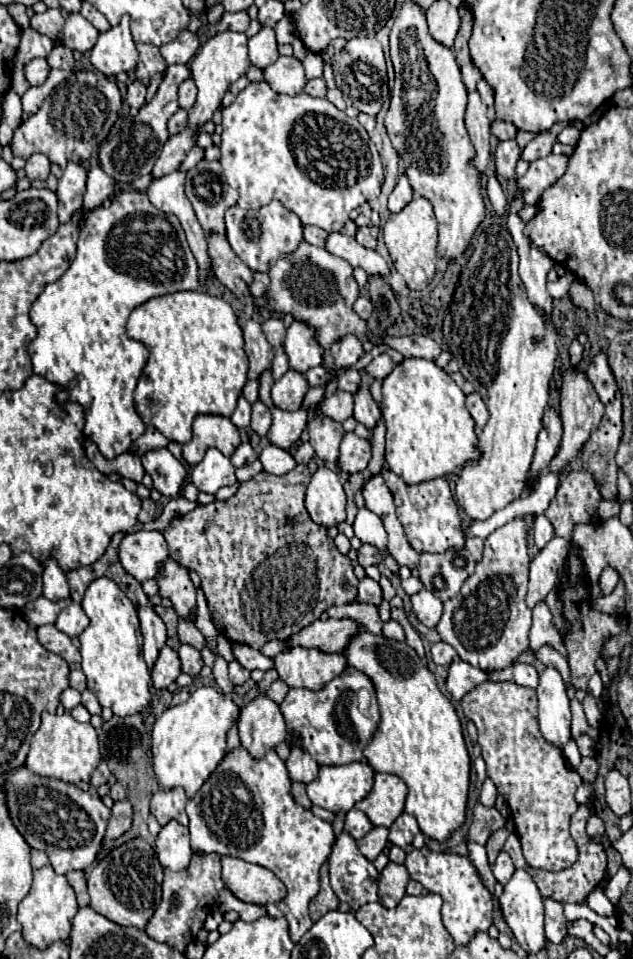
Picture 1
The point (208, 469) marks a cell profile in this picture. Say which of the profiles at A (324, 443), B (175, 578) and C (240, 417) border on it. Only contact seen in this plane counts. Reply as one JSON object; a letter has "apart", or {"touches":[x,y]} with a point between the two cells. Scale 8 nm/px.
{"A":"apart","B":"apart","C":"apart"}

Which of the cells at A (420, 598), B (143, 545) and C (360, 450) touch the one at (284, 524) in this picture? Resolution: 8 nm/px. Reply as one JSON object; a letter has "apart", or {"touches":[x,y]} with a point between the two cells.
{"A":"apart","B":{"touches":[167,544]},"C":"apart"}

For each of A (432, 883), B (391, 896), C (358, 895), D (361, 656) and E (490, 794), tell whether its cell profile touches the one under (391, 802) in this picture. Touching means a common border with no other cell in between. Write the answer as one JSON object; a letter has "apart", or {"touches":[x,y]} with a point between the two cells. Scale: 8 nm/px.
{"A":"apart","B":"apart","C":"apart","D":{"touches":[403,782]},"E":"apart"}

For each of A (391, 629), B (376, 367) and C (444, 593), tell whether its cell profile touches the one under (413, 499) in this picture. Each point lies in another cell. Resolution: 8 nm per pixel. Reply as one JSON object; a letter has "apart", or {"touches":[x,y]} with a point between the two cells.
{"A":"apart","B":"apart","C":{"touches":[443,552]}}

